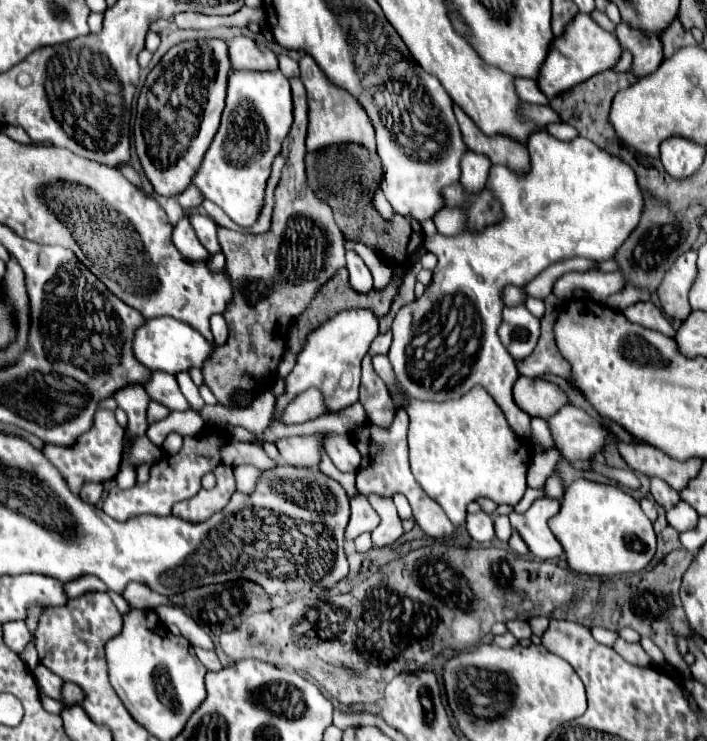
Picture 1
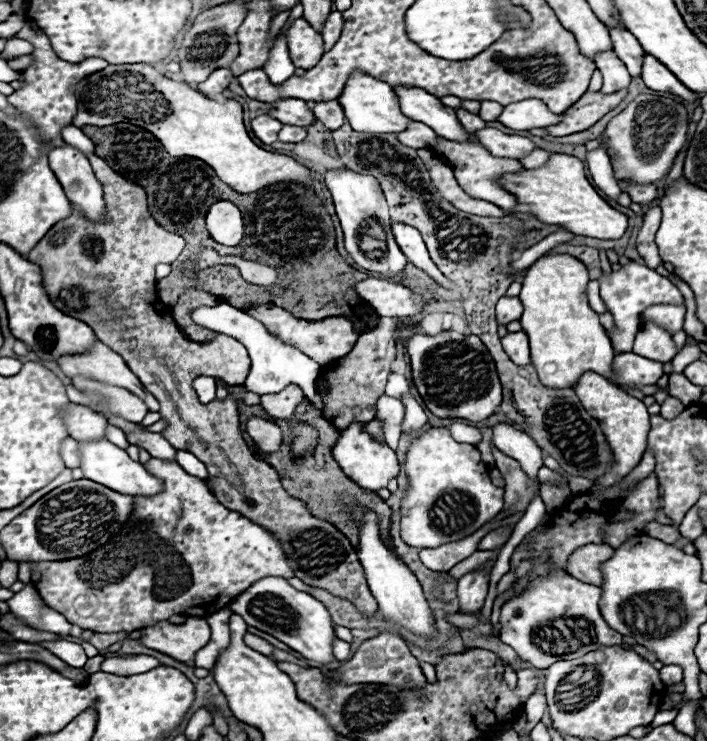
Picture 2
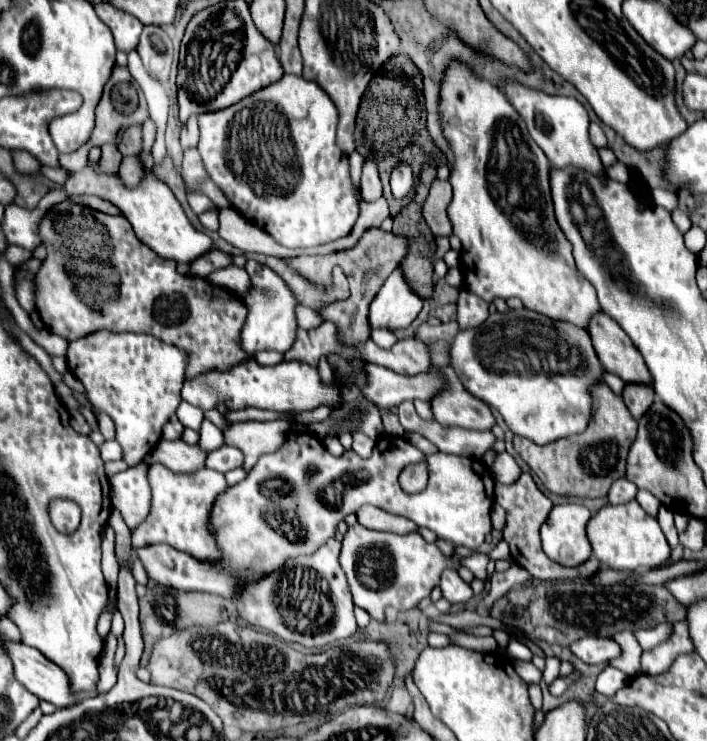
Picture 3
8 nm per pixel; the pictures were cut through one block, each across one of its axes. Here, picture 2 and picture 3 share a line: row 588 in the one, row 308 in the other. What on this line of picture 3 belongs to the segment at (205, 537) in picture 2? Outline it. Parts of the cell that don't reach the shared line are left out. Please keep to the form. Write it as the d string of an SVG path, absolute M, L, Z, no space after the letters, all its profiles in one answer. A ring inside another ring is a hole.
M66 200L54 206L42 218L40 236L48 250L48 258L36 274L40 286L36 310L50 332L66 340L76 340L98 330L110 330L114 334L150 334L188 354L184 380L194 380L210 370L226 372L248 358L240 346L240 330L248 312L242 300L230 294L226 288L218 288L204 278L180 276L176 272L176 262L156 256L156 252L142 244L124 216L108 216Z

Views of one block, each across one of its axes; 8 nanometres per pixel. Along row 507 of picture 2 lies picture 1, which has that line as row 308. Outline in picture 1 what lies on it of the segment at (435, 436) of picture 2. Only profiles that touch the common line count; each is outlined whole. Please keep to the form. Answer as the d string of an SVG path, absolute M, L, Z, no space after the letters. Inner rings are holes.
M534 132L526 140L530 152L530 168L520 174L508 166L490 166L486 188L500 204L502 220L484 230L464 230L462 234L445 237L436 234L424 241L425 249L438 256L438 266L430 286L422 298L402 306L394 318L394 340L388 352L394 368L396 384L404 390L404 398L418 400L450 400L460 398L472 386L480 384L500 404L508 424L512 424L518 436L530 436L530 416L518 408L512 398L512 388L518 380L516 362L502 346L498 338L498 326L502 324L504 288L510 284L526 286L550 264L568 258L586 260L610 260L616 248L628 238L628 232L636 228L642 212L642 194L634 170L616 156L600 150L586 138L574 138L562 142L548 132Z

